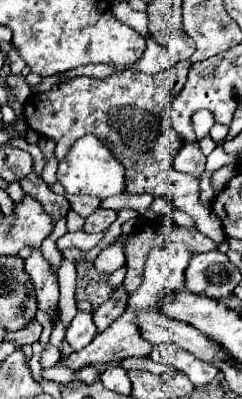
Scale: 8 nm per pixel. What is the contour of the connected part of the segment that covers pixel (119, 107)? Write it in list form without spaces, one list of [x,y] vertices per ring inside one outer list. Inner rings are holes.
[[[190,61],[178,63],[178,65],[174,65],[162,73],[156,73],[156,75],[146,75],[140,71],[120,71],[116,75],[106,77],[106,79],[72,77],[72,79],[60,83],[58,89],[52,89],[46,93],[32,93],[24,103],[24,121],[38,135],[48,137],[56,143],[54,155],[58,161],[62,161],[66,157],[70,147],[80,137],[84,137],[88,133],[96,135],[124,163],[124,167],[128,171],[128,189],[126,189],[128,193],[170,195],[174,199],[174,205],[178,209],[182,209],[184,213],[188,213],[196,221],[198,231],[202,231],[206,237],[210,237],[216,243],[224,243],[226,235],[224,235],[222,223],[220,223],[220,219],[216,219],[216,215],[212,215],[212,209],[208,209],[200,203],[198,181],[194,179],[194,175],[186,175],[186,173],[180,173],[174,169],[174,157],[182,149],[184,139],[174,131],[174,127],[170,123],[170,113],[168,113],[170,109],[168,107],[176,99],[176,95],[184,89],[184,79],[188,75],[188,67],[190,67]]]

